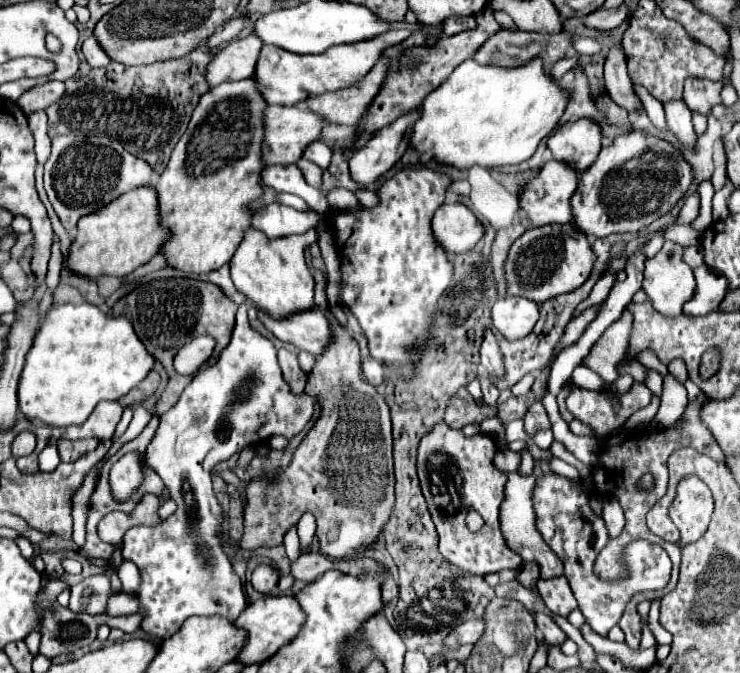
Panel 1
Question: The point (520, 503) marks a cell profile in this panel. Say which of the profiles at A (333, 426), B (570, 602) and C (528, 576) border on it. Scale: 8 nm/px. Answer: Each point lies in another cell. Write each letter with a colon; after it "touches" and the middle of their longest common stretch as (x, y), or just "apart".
A: apart
B: touches (551, 578)
C: touches (537, 566)

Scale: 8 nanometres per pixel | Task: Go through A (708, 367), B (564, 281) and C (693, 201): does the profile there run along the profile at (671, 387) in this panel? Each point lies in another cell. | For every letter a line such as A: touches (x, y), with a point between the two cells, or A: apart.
A: apart
B: apart
C: apart

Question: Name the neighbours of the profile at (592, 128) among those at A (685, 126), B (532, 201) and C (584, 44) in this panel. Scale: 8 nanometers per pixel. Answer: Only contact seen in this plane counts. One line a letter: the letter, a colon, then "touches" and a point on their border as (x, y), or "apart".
A: apart
B: touches (569, 165)
C: apart

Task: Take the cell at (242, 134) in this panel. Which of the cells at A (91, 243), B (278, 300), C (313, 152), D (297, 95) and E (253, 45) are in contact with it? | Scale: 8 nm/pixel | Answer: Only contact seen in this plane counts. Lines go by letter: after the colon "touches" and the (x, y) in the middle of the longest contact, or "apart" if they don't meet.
A: touches (158, 219)
B: touches (238, 244)
C: apart
D: touches (259, 91)
E: touches (230, 80)

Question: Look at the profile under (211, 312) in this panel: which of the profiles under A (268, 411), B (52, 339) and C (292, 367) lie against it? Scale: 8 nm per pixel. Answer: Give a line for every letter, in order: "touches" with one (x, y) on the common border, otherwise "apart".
A: touches (232, 330)
B: touches (136, 334)
C: apart

